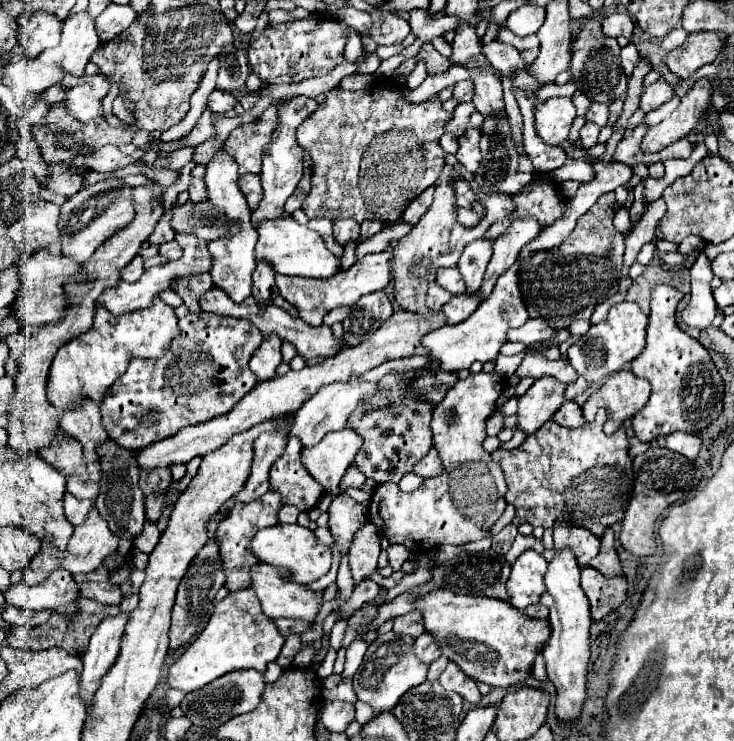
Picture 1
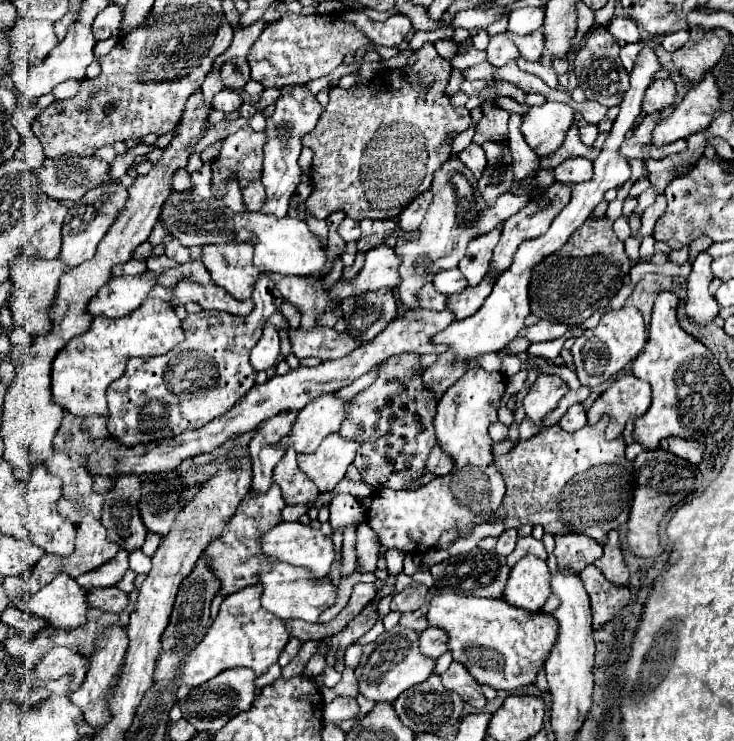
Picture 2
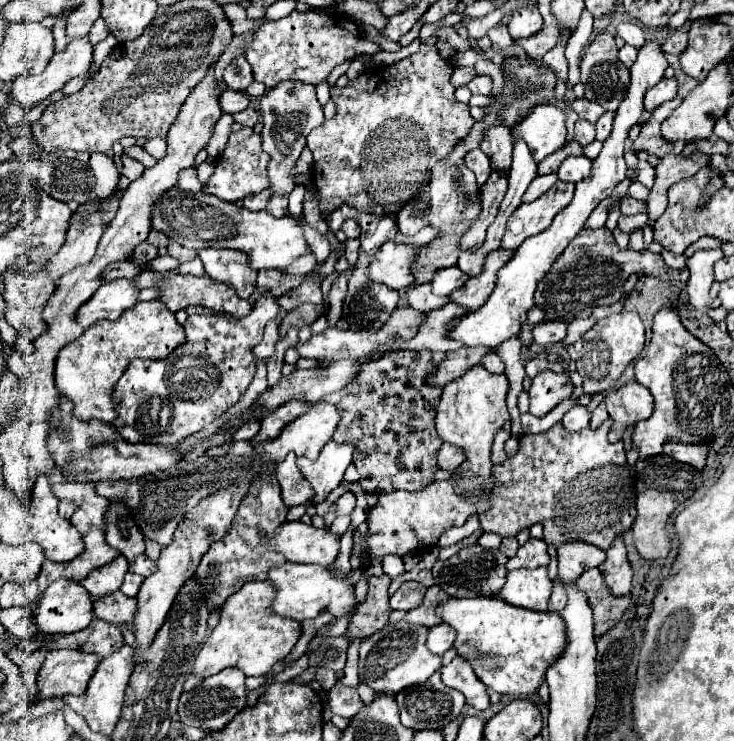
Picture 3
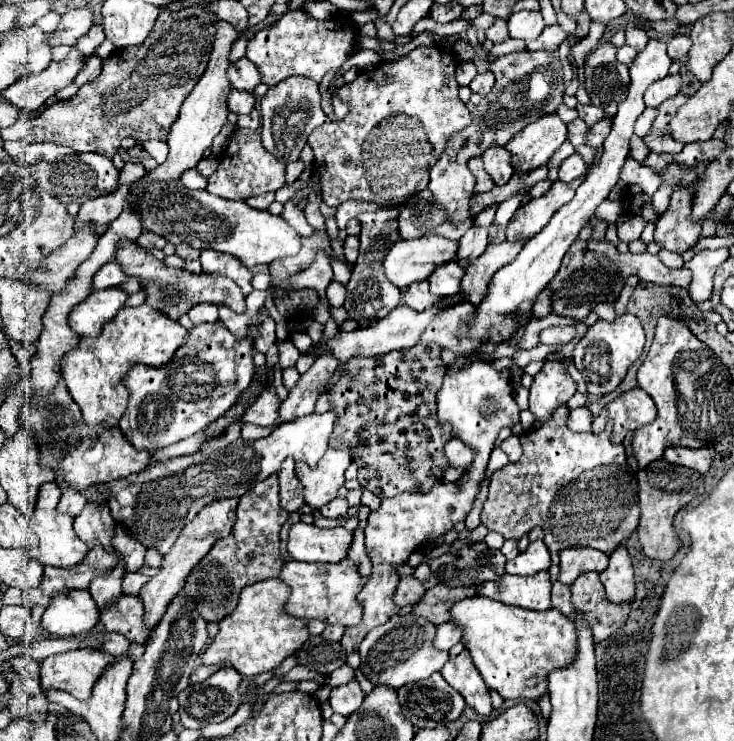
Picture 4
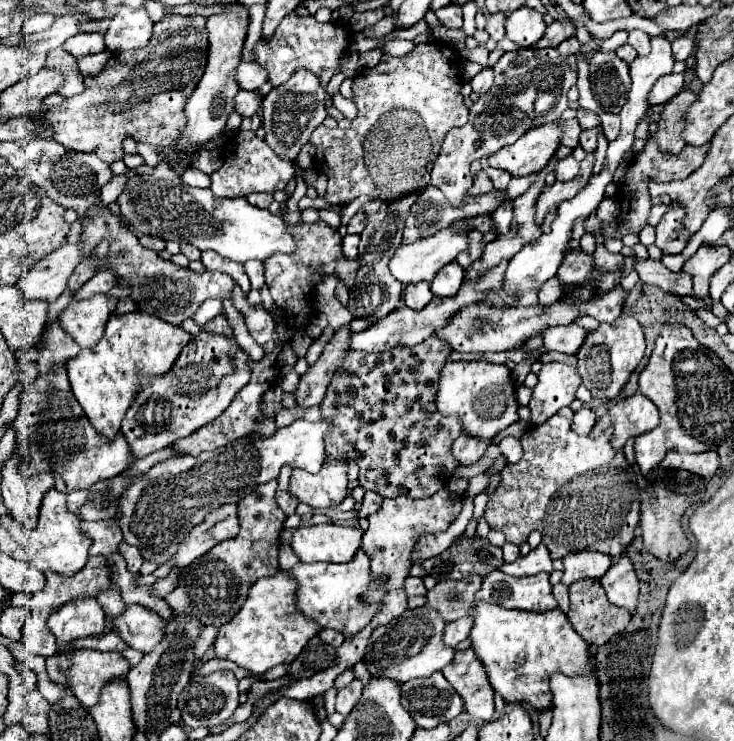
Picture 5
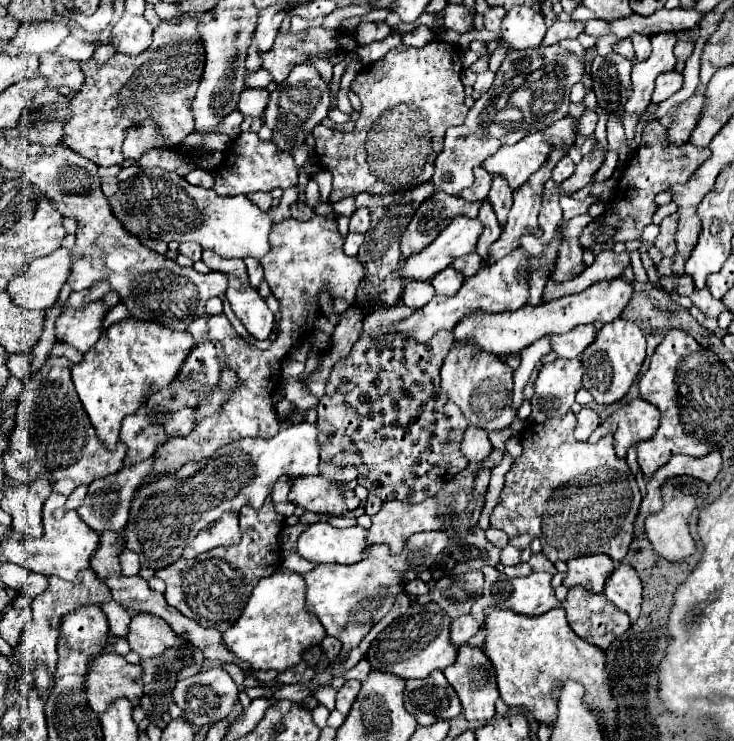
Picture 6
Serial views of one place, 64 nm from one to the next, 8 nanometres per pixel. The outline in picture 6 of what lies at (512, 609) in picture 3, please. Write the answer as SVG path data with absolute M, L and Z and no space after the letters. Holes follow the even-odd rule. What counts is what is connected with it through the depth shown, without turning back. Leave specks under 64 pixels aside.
M484 608L482 630L486 630L486 640L480 648L496 670L498 692L508 706L526 706L538 722L552 724L556 718L560 684L576 680L584 684L588 706L600 716L602 724L614 724L616 700L610 694L604 652L572 632L566 622L564 608L554 608L546 614L530 618L512 610Z

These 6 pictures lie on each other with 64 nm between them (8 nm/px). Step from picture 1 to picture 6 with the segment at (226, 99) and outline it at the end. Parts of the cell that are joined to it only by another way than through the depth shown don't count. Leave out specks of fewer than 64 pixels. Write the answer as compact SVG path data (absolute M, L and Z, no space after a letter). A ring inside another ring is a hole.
M244 90L238 100L238 110L244 116L260 118L266 108L266 102L268 102L268 90Z

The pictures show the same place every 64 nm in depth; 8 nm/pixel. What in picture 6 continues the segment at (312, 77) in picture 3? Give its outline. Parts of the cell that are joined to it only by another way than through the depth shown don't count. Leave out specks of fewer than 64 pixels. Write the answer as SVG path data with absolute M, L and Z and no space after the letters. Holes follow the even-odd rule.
M322 26L308 28L298 34L288 30L288 34L276 36L271 50L262 54L264 68L274 76L274 82L284 82L296 64L314 64L312 54L320 60L334 60L334 52L340 48L340 32L326 30Z

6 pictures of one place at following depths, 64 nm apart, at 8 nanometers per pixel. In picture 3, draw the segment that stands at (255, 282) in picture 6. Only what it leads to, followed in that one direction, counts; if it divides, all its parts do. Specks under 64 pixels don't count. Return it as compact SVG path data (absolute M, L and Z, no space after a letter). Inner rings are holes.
M260 270L258 272L258 286L270 290L270 288L280 286L282 284L282 278L284 278L282 272L276 272L276 270Z

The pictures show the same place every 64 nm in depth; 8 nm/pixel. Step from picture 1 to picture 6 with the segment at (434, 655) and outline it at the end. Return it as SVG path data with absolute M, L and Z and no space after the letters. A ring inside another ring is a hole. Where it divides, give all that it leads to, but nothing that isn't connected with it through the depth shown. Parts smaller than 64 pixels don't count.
M470 614L468 616L460 616L452 622L450 626L450 640L454 646L462 646L468 638L472 638L476 632L480 630L480 624L476 618L472 618Z

